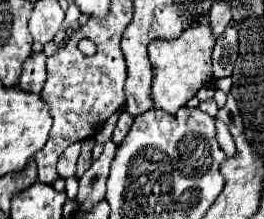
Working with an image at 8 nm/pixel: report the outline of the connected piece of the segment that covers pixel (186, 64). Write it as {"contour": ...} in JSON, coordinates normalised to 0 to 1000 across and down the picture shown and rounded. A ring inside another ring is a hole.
{"contour":[[[765,78],[750,114],[727,114],[674,169],[674,187],[621,187],[591,178],[561,205],[561,251],[576,288],[576,498],[614,498],[629,516],[667,516],[674,489],[705,479],[720,443],[742,434],[742,416],[765,388],[788,388],[803,342],[803,224],[811,224],[811,169],[795,142],[788,78]]]}

